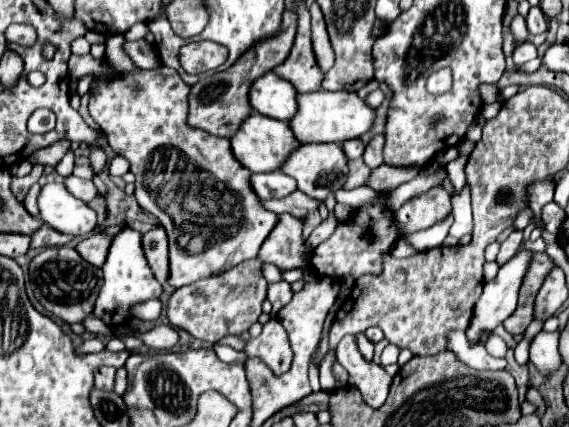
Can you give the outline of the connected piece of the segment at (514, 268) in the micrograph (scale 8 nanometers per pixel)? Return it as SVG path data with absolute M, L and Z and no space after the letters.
M532 250L516 252L504 266L500 266L496 278L484 284L484 292L482 292L480 300L476 302L476 306L474 306L474 316L472 316L470 326L466 330L466 336L470 338L470 342L478 342L480 334L484 330L494 330L498 324L502 324L514 312L516 302L518 302L518 290L520 290L520 284L522 284L526 272L528 272L528 264L532 260L532 254L534 254Z

